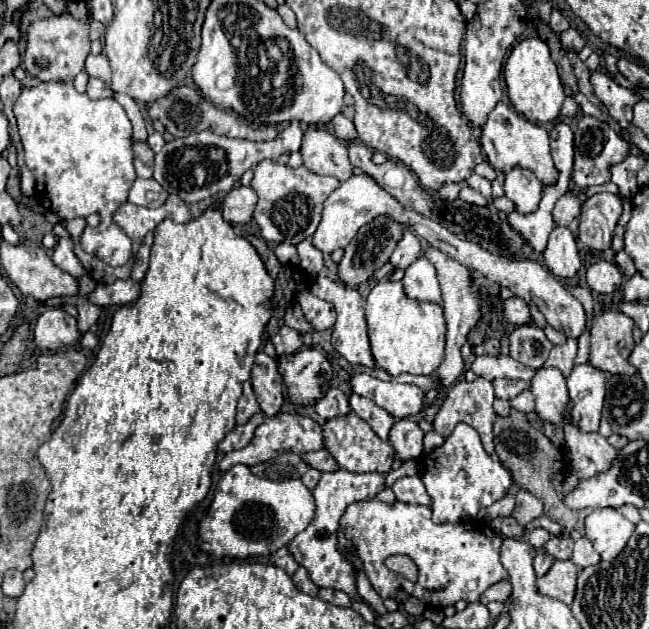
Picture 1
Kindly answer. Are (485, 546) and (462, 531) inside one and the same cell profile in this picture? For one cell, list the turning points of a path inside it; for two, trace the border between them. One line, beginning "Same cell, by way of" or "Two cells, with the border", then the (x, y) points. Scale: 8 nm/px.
Same cell, by way of (481, 553), (457, 549)

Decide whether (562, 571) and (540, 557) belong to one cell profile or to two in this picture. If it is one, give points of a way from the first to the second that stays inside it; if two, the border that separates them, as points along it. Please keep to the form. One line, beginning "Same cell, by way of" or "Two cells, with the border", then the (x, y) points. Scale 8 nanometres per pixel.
Two cells, with the border (538, 577), (544, 576), (549, 571), (549, 568), (551, 568), (553, 562), (555, 562), (556, 559)

